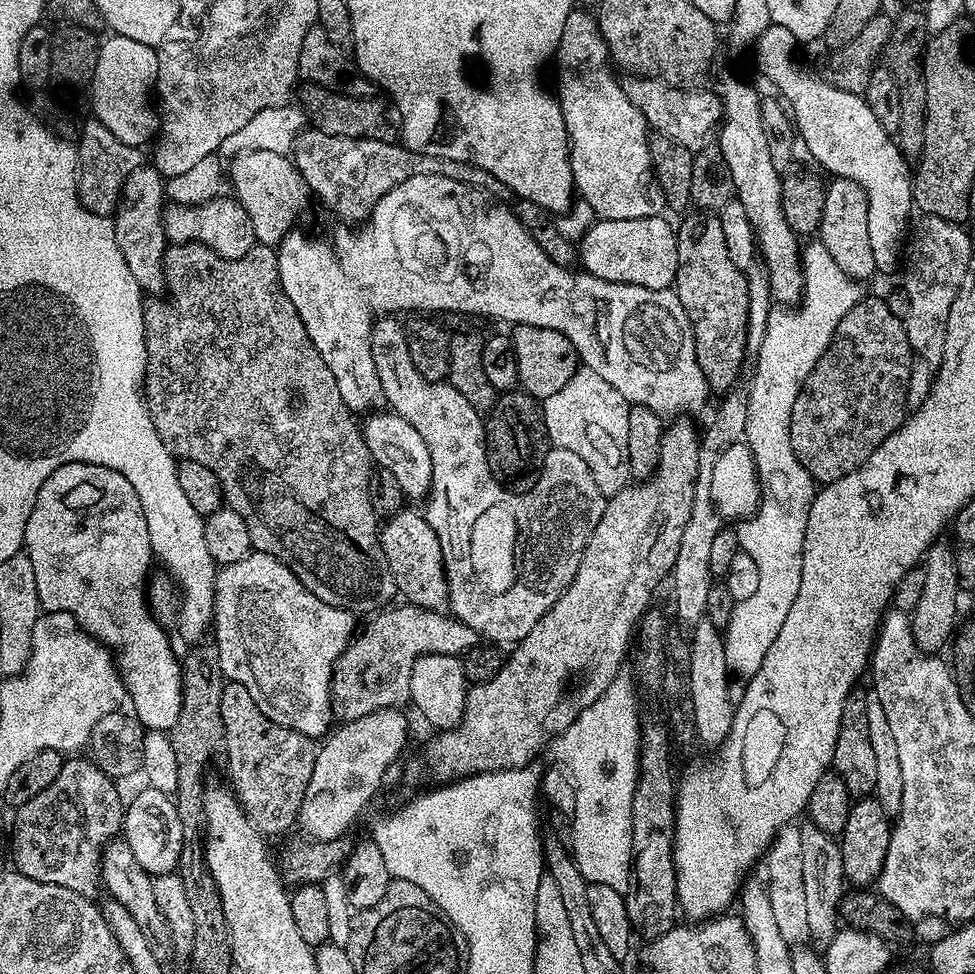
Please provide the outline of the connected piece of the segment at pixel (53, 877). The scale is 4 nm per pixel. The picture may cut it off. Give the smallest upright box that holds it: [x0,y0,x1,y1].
[12,759,125,898]

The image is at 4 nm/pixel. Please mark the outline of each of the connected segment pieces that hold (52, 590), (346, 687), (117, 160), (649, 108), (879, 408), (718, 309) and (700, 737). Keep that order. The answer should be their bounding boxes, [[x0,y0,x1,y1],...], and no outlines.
[[23,464,182,714],[332,603,478,721],[76,122,146,217],[623,74,722,150],[790,295,914,485],[674,210,750,394],[689,618,734,746]]

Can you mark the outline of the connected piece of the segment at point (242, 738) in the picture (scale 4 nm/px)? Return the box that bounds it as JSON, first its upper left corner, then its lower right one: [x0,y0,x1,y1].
[222,683,317,838]

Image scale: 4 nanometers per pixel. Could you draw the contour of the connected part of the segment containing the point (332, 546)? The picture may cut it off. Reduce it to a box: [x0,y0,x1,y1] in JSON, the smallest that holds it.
[142,242,397,613]

